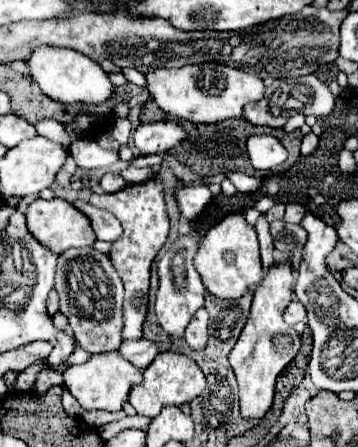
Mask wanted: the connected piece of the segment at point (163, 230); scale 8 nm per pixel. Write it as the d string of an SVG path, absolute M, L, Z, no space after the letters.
M158 176L140 182L136 186L126 186L118 192L110 194L92 194L88 200L92 206L112 212L122 228L124 234L112 244L110 260L124 284L124 338L140 338L142 336L142 322L146 318L146 304L148 304L148 280L150 280L150 266L164 246L168 238L168 214L164 204L164 184Z

